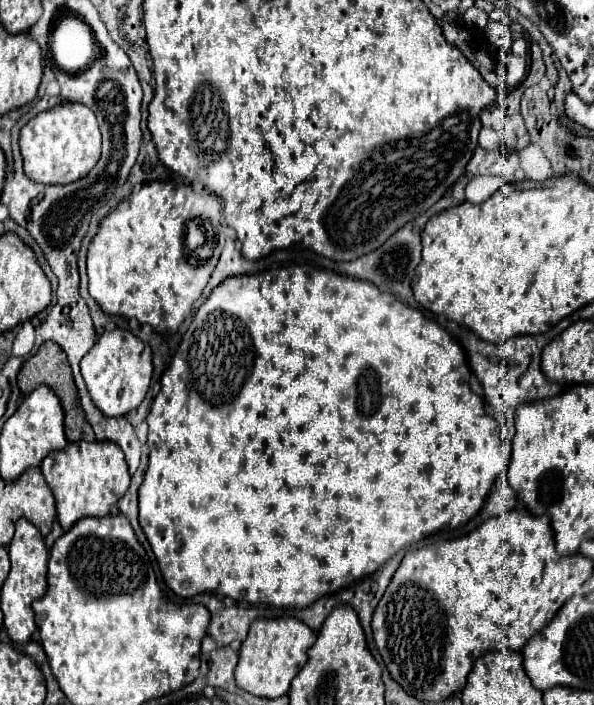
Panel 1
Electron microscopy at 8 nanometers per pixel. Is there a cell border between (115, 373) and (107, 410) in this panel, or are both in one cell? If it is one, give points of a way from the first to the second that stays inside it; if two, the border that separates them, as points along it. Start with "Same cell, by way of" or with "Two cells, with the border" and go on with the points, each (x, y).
Same cell, by way of (95, 387)

